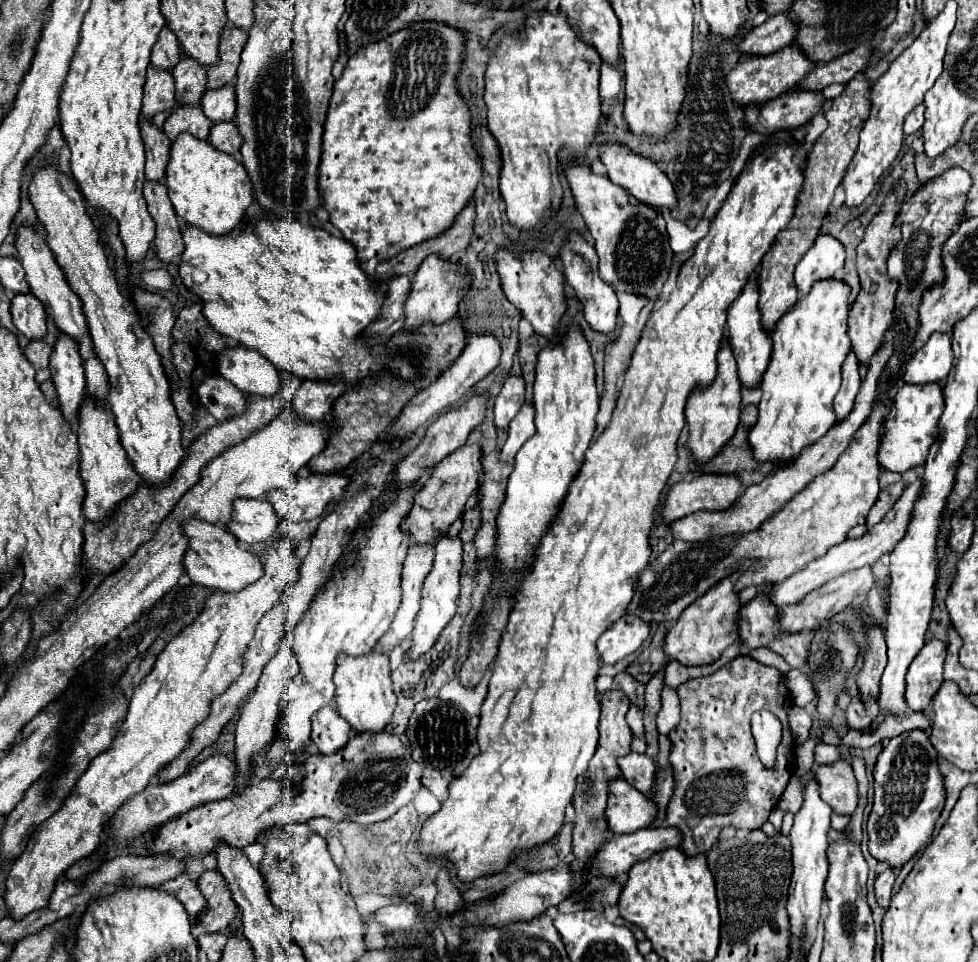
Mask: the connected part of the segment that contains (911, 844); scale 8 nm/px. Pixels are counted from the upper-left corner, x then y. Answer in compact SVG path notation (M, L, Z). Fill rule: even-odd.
M911 729L891 737L877 757L873 777L875 801L867 823L869 851L877 861L885 861L889 867L899 869L931 839L945 805L945 777L939 771L937 751L927 731Z

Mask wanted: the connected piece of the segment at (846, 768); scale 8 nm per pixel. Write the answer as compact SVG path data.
M839 759L831 765L819 765L815 769L821 799L831 805L839 815L851 817L859 805L859 783L853 775L853 767L847 759Z

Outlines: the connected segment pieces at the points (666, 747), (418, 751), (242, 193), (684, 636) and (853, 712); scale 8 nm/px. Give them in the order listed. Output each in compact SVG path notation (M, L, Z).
M659 735L659 759L657 759L657 783L653 789L653 799L659 805L659 813L657 819L653 821L653 825L661 825L665 819L665 807L667 801L673 793L673 767L669 767L669 751L671 751L671 743L667 735Z
M423 699L415 705L415 711L409 719L405 737L409 741L409 749L413 759L423 767L421 783L439 799L445 801L449 797L449 783L459 777L473 757L479 753L477 745L477 725L479 717L469 715L457 703L441 701L441 699Z
M181 135L171 145L167 189L175 213L187 225L193 225L209 235L231 233L253 203L253 185L245 167L231 155L217 151L211 143L195 139L193 135Z
M729 575L711 587L697 603L691 603L681 617L675 621L671 631L665 637L665 653L685 665L705 665L719 659L719 655L737 641L737 609L739 609L739 593L735 591L737 575Z
M859 697L851 699L851 703L849 703L845 713L847 713L849 729L861 729L863 731L863 729L867 729L871 725L871 717L867 715L867 711L865 711L865 707L863 707Z

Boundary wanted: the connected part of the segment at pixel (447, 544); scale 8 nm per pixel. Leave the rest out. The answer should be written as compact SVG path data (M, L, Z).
M441 535L435 543L435 563L429 575L423 583L423 599L421 599L421 611L415 621L415 629L411 633L411 657L419 657L431 649L431 645L437 641L443 627L449 623L449 619L455 615L457 609L457 597L459 597L459 573L461 573L461 539Z

